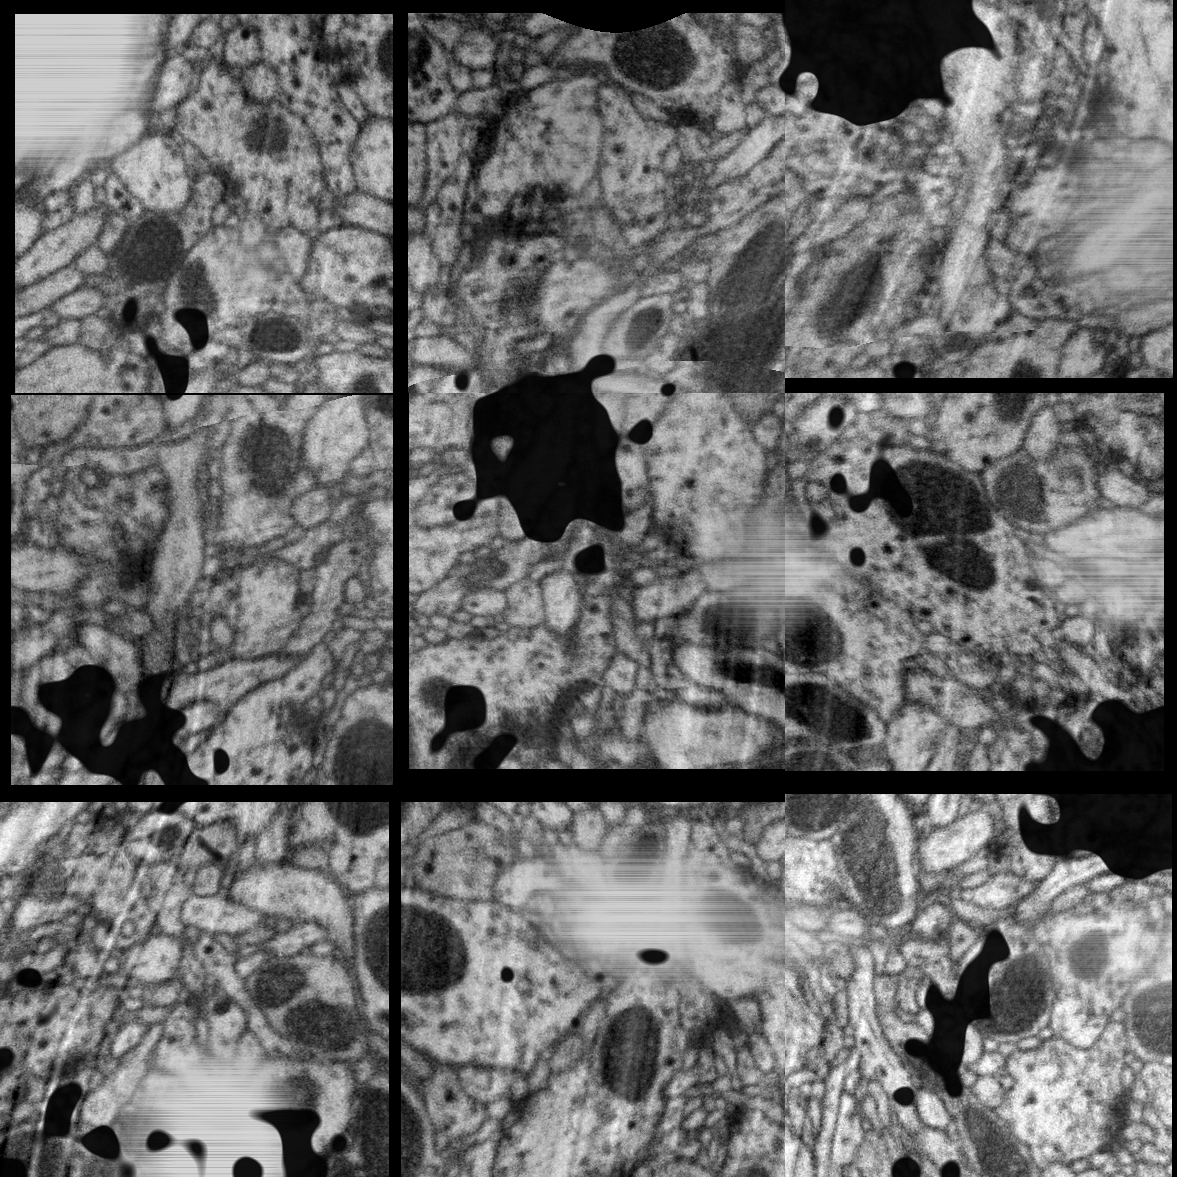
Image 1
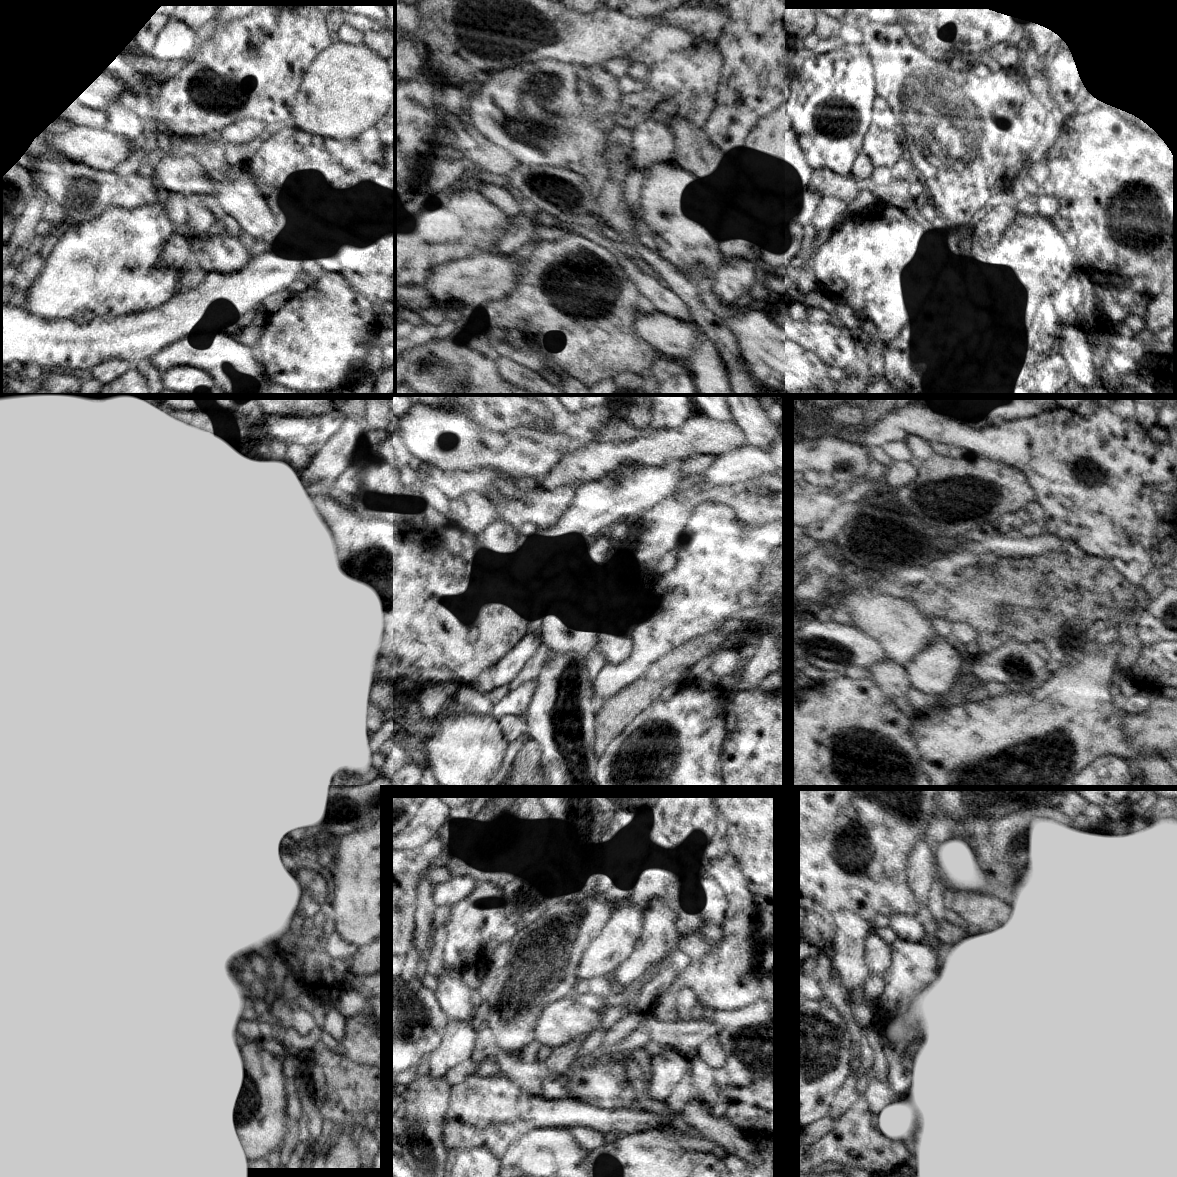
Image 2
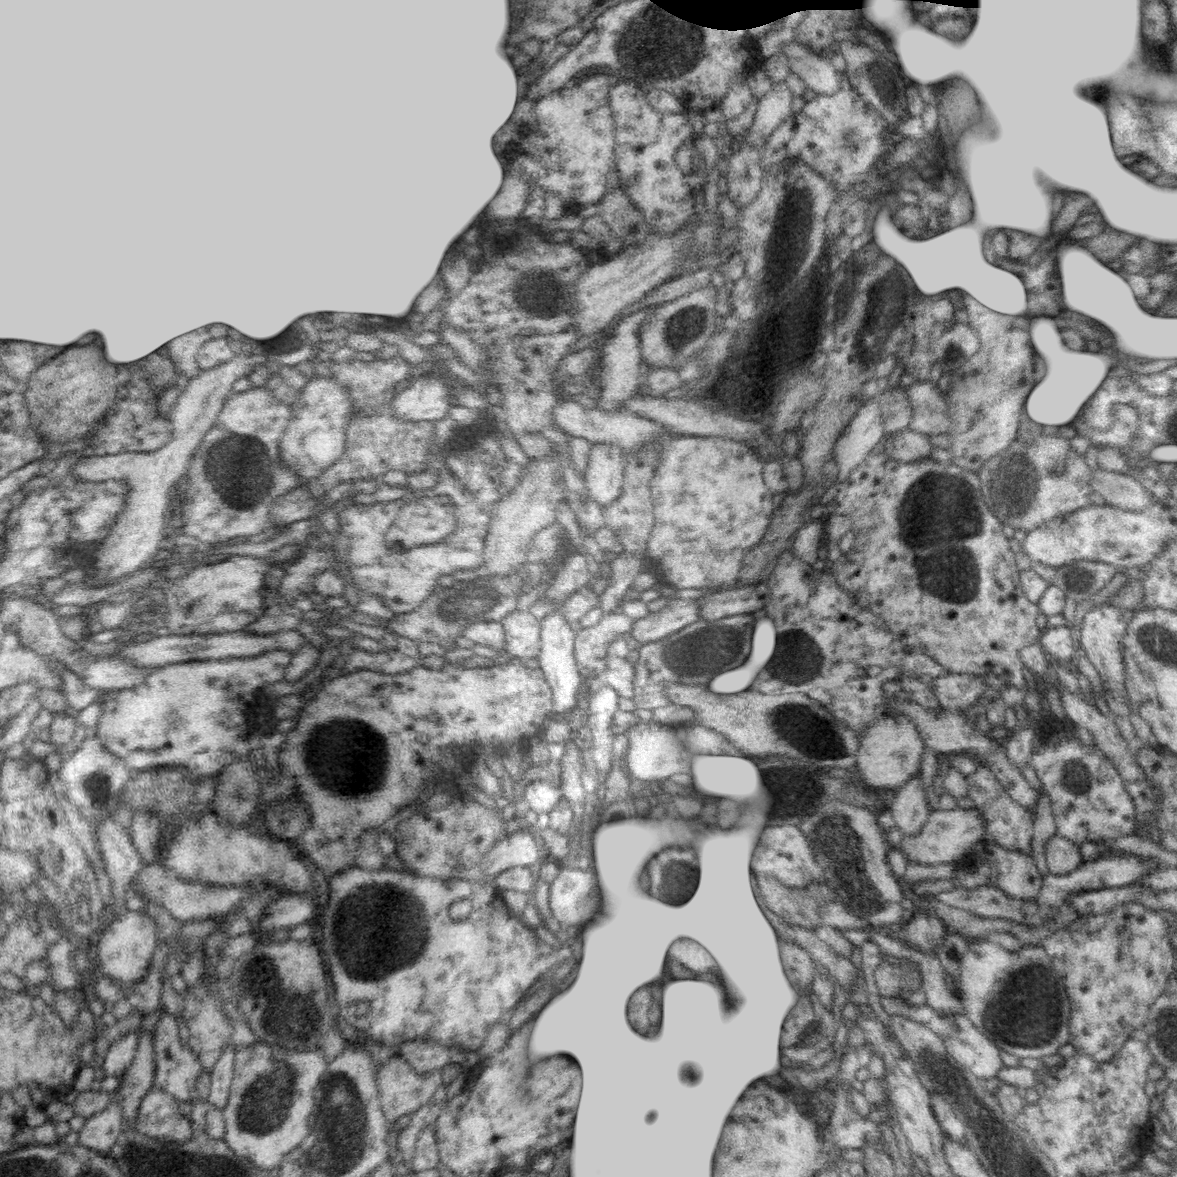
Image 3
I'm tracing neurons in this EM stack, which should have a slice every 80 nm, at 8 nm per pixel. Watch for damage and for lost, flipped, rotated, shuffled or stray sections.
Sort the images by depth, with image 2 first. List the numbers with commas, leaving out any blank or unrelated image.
2, 1, 3

